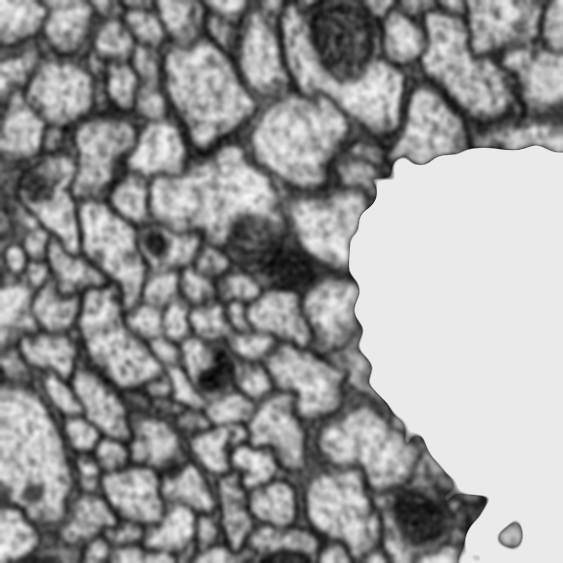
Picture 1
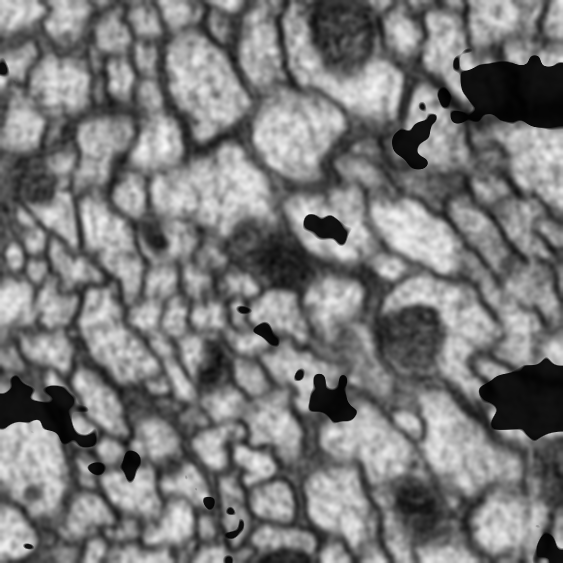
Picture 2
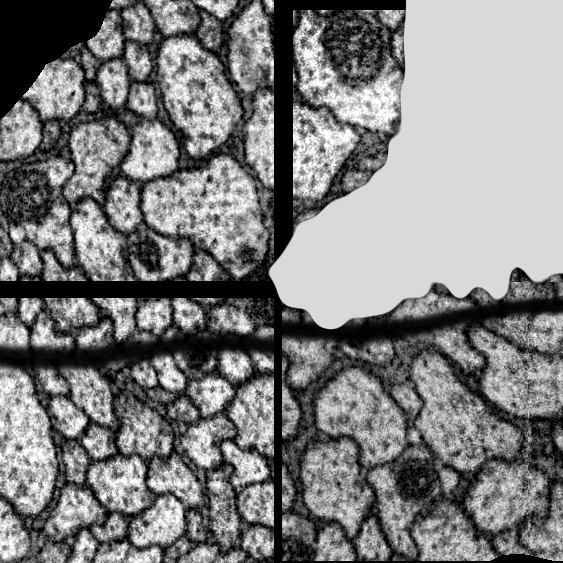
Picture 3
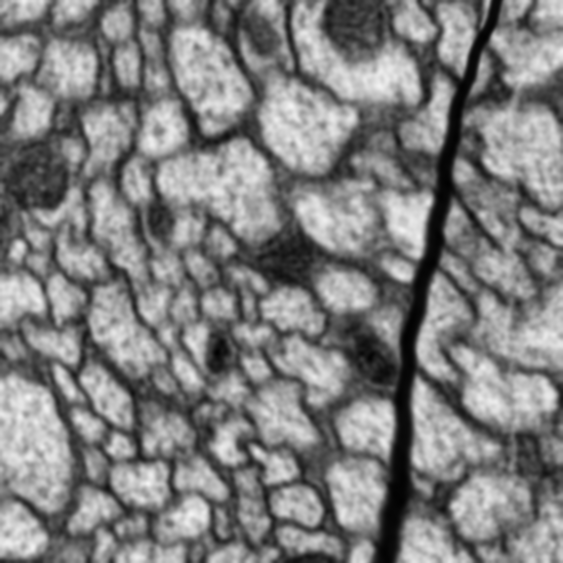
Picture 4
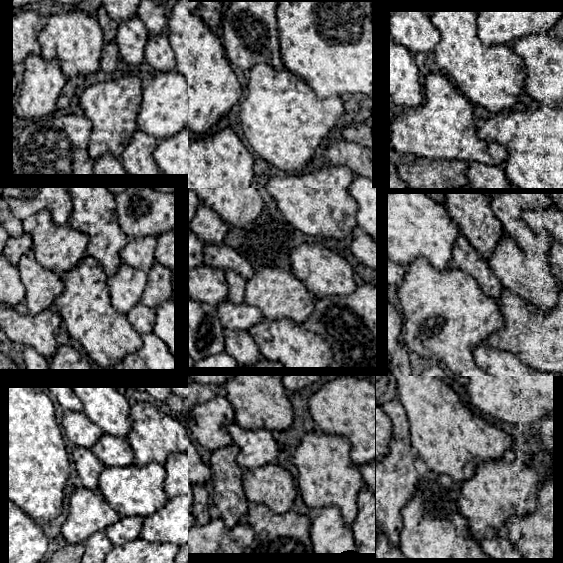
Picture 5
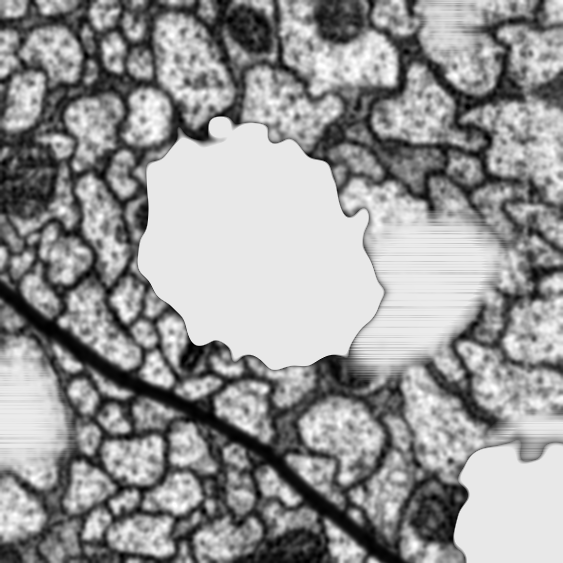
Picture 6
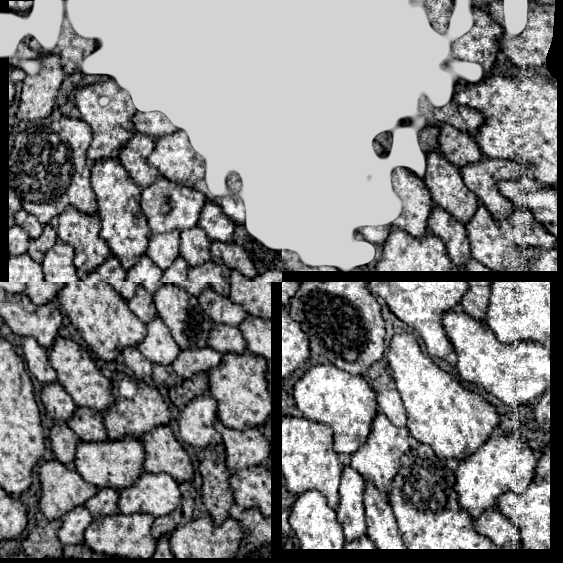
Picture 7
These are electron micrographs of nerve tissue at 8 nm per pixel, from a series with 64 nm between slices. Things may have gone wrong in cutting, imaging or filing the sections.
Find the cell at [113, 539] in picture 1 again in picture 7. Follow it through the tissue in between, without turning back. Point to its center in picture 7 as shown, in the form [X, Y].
[105, 503]

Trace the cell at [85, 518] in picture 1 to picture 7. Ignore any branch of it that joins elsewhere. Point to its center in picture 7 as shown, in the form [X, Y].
[62, 489]

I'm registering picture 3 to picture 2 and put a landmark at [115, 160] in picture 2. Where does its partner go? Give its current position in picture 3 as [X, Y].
[109, 177]

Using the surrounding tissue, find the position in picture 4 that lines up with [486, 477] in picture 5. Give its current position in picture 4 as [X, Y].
[477, 478]

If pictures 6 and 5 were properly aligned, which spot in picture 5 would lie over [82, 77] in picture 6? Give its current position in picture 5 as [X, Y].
[99, 56]

